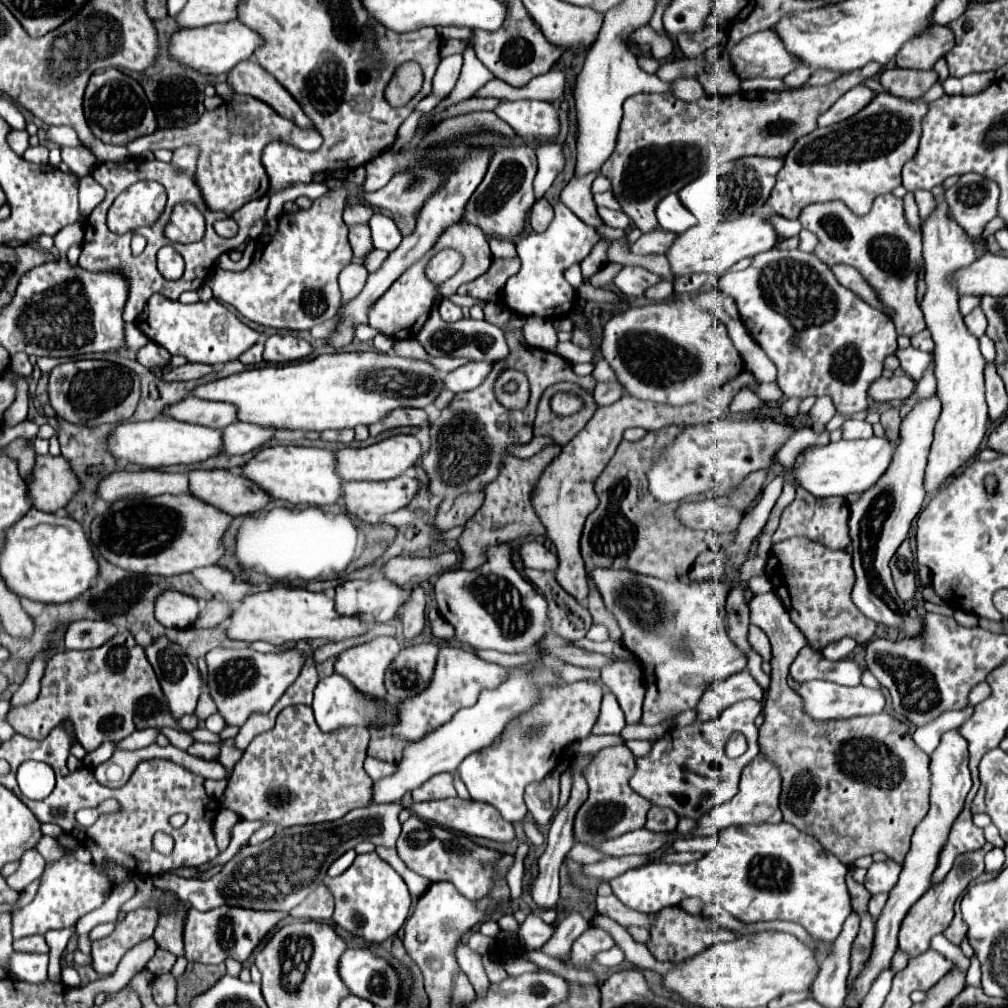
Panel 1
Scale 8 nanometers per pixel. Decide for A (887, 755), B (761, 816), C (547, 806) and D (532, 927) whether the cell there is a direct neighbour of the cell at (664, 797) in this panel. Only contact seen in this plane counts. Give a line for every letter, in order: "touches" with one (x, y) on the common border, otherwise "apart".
A: touches (758, 740)
B: touches (736, 792)
C: apart
D: apart

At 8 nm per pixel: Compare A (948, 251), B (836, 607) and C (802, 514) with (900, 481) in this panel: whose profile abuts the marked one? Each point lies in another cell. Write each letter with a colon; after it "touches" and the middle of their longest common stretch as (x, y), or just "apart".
A: touches (931, 445)
B: touches (853, 589)
C: touches (848, 526)

